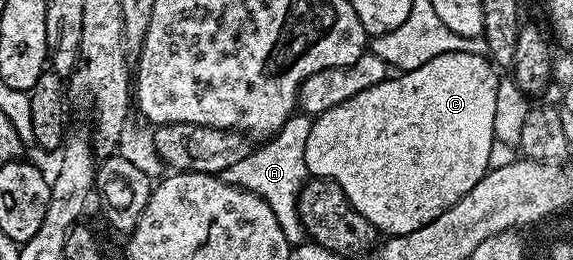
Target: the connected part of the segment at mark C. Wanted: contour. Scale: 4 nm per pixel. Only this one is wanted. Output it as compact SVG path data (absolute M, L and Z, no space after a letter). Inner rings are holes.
M481 51L453 52L452 54L440 54L440 58L432 58L432 62L424 62L411 72L391 75L384 82L371 86L369 90L363 90L356 94L356 98L348 98L348 102L340 102L340 106L332 106L332 110L320 113L314 120L312 134L308 134L308 146L306 147L306 171L311 177L325 178L334 181L341 186L344 194L350 200L351 206L360 213L379 233L386 236L399 236L400 234L412 234L412 230L420 230L428 222L440 218L444 210L456 206L480 178L490 171L492 161L490 155L496 149L494 138L494 123L496 122L496 90L500 76L493 63Z

